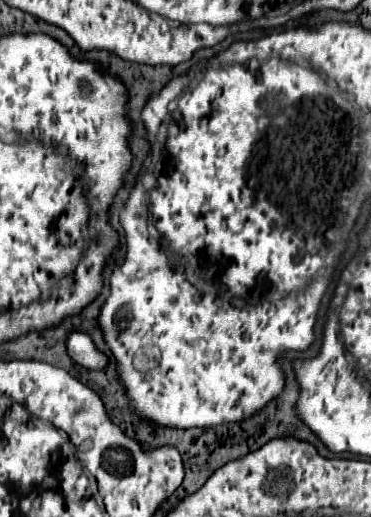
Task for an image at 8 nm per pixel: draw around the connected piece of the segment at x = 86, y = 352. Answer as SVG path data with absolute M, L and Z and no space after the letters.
M73 331L67 339L67 351L69 351L69 357L79 363L81 367L85 369L105 369L109 359L93 345L91 337L85 335L85 333L79 333L79 331Z

